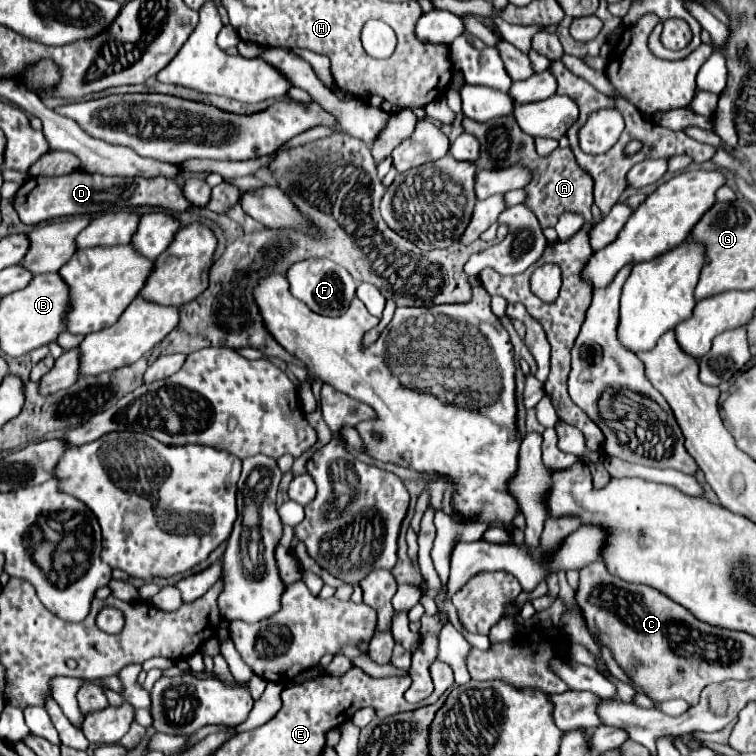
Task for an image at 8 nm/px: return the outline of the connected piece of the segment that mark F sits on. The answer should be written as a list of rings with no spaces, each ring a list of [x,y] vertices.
[[[306,259],[302,263],[296,263],[288,271],[288,281],[290,281],[290,291],[296,299],[306,303],[314,313],[326,317],[342,315],[350,307],[352,299],[356,297],[356,287],[358,287],[344,267],[328,259]]]

